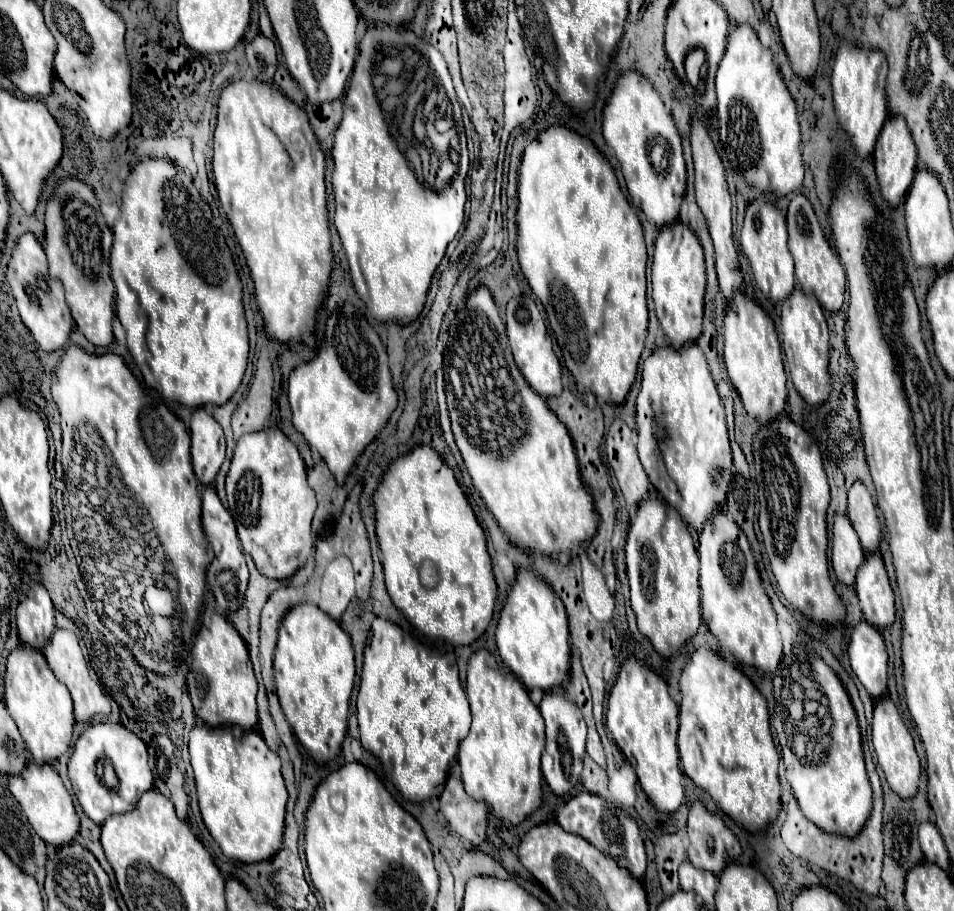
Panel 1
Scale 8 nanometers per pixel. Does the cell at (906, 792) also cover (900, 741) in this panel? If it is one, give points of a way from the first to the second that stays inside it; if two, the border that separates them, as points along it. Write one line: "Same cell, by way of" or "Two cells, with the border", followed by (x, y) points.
Same cell, by way of (907, 767)

